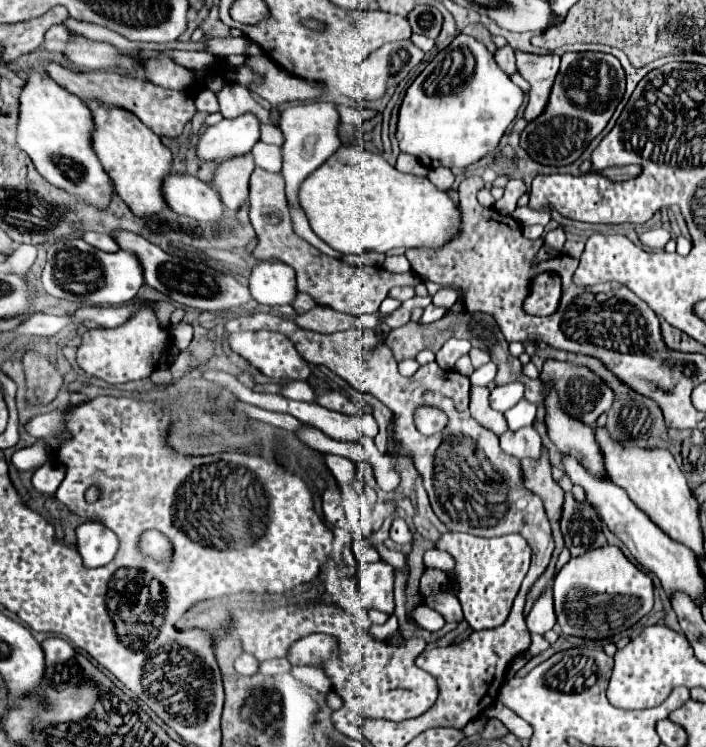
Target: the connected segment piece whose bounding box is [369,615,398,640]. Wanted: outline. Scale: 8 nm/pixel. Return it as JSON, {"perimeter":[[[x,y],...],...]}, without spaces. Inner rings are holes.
{"perimeter":[[[396,615],[389,616],[387,622],[383,625],[372,625],[369,633],[376,639],[387,640],[392,632],[397,630],[398,620]]]}

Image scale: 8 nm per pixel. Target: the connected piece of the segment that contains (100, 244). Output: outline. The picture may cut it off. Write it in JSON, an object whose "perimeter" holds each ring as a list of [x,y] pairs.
{"perimeter":[[[89,231],[89,233],[83,235],[83,239],[89,245],[93,245],[93,247],[97,247],[101,251],[117,251],[119,249],[117,241],[111,235],[105,235],[105,233],[93,233],[93,231]]]}

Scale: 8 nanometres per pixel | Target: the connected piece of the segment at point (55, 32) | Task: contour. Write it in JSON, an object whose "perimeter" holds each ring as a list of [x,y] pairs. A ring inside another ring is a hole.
{"perimeter":[[[53,25],[53,27],[47,29],[45,39],[47,39],[47,41],[61,41],[61,43],[67,43],[67,41],[71,39],[71,31],[69,31],[65,25]]]}

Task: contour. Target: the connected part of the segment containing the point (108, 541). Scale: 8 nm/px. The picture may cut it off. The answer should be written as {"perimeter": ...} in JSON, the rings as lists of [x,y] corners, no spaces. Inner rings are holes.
{"perimeter":[[[83,523],[77,527],[77,549],[85,567],[107,565],[117,553],[117,535],[103,523]]]}

